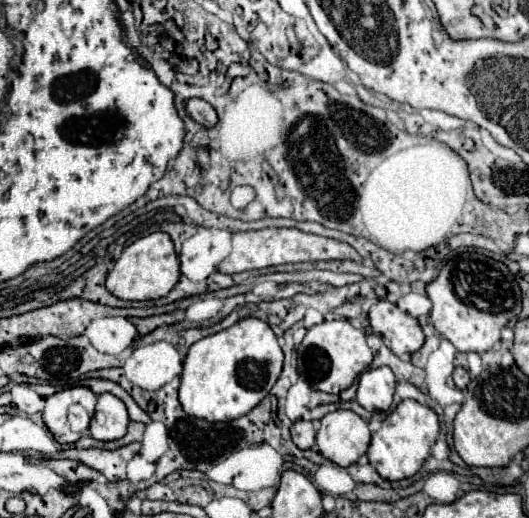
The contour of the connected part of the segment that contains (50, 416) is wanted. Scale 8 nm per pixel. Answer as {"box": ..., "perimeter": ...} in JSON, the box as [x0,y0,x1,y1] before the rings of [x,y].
{"box":[42,387,96,443],"perimeter":[[[72,387],[46,397],[42,417],[58,443],[76,443],[88,431],[96,399],[88,387]]]}

